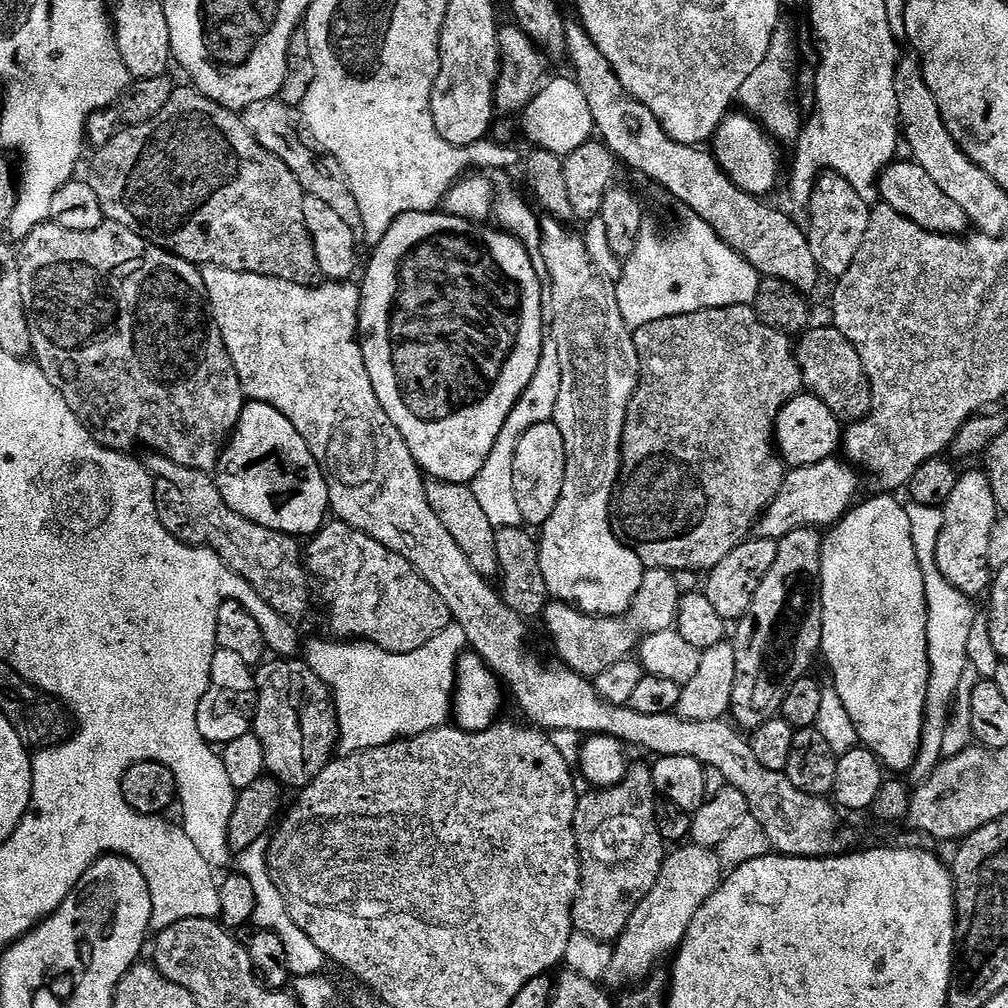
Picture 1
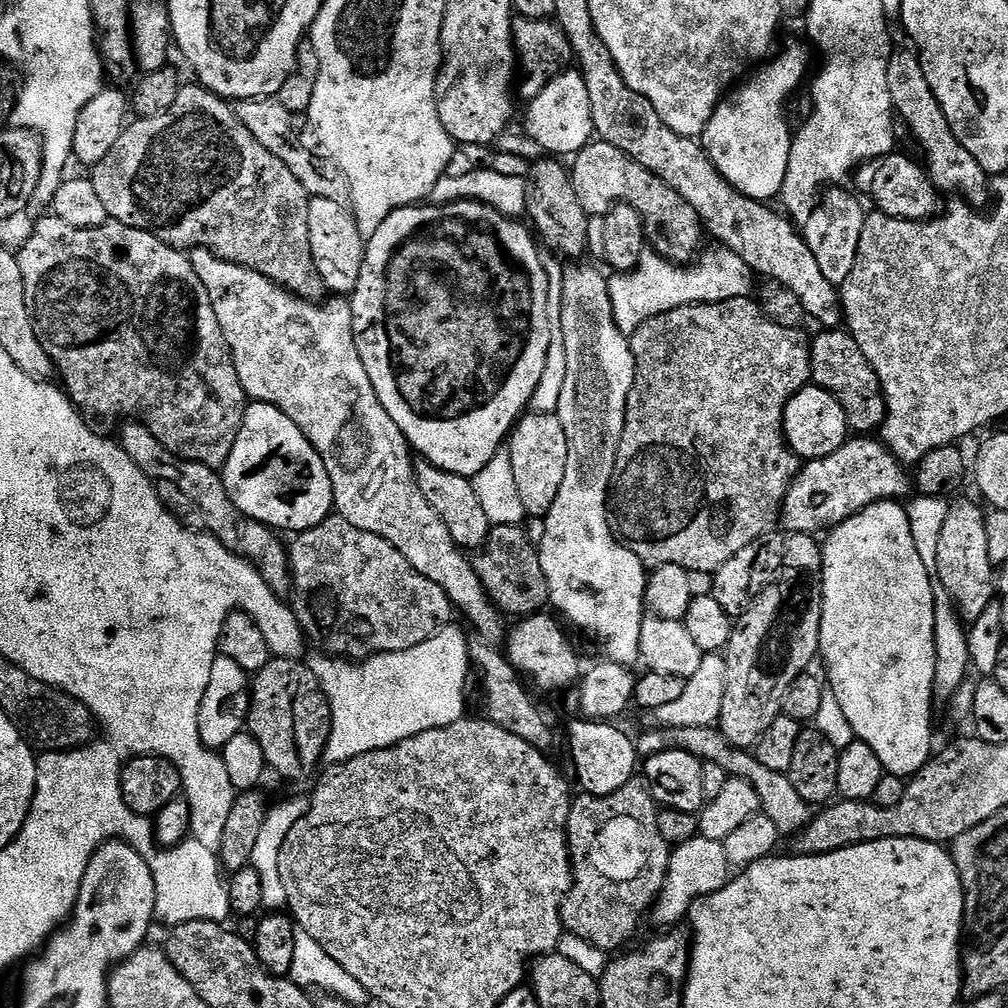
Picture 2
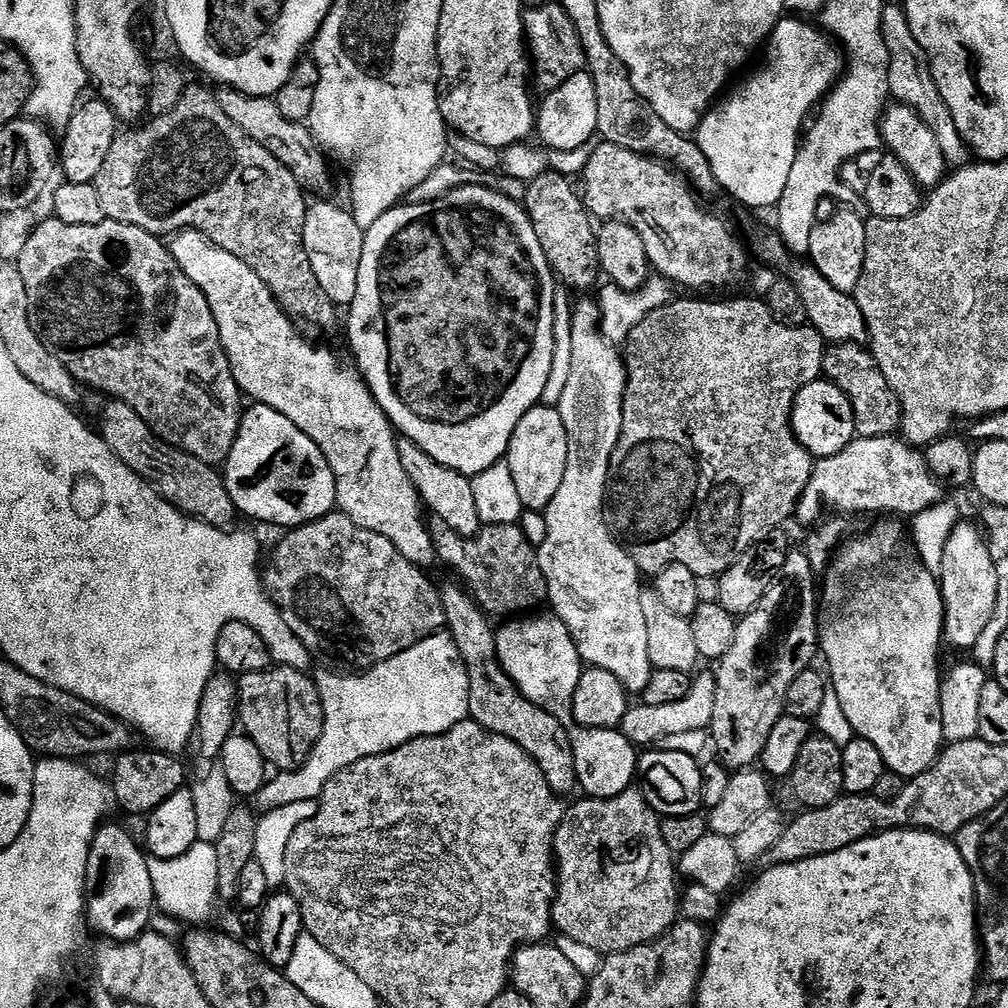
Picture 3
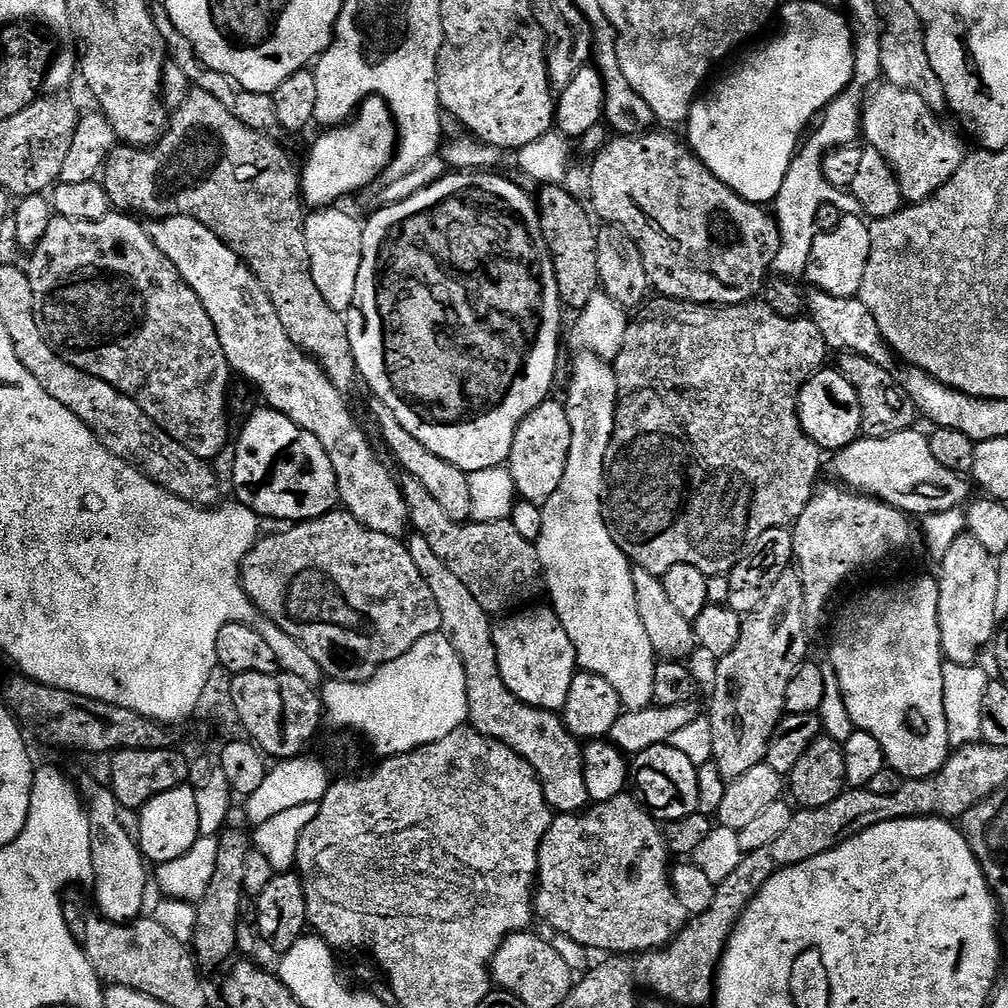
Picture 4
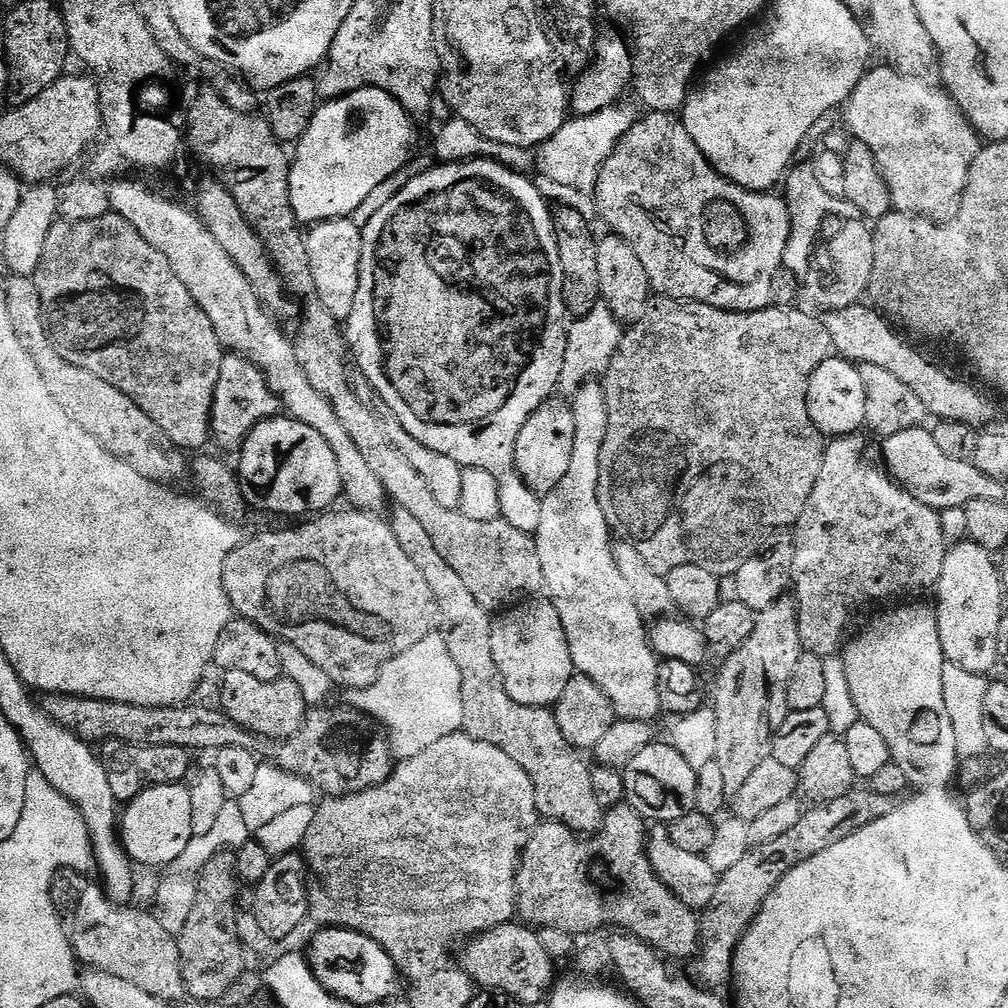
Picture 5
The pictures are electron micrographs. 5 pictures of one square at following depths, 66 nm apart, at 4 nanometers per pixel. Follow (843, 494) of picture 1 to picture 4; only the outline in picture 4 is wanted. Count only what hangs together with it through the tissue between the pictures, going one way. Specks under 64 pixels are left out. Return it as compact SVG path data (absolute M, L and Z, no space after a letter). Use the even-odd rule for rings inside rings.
M915 427L906 429L905 432L899 432L898 434L890 434L886 438L861 438L855 440L853 444L848 444L845 448L840 449L831 457L832 459L832 472L837 481L843 487L851 488L853 492L862 492L866 496L873 496L875 500L884 500L890 506L894 506L899 512L907 512L909 516L913 518L923 518L930 514L942 514L946 510L954 510L955 508L964 508L969 503L970 495L968 496L968 484L970 488L970 480L967 475L960 475L947 466L942 466L942 463L938 462L938 459L934 458L933 451L930 448L930 440L927 435L920 432L916 432Z

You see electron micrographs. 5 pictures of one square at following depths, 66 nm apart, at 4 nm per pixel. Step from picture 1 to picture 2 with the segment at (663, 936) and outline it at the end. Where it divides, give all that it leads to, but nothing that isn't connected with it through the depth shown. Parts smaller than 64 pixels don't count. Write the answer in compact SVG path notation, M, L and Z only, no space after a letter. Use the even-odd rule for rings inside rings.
M702 835L690 838L690 842L675 845L668 854L668 869L660 897L650 909L650 917L660 926L680 926L688 920L688 911L698 898L711 896L722 890L730 879L730 865L723 843Z

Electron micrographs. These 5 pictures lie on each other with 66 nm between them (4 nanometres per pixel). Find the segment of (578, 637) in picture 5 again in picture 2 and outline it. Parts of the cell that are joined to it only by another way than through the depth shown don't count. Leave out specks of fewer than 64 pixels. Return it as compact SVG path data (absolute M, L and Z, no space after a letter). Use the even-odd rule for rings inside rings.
M572 268L564 276L560 284L560 320L558 316L558 344L562 349L562 398L558 398L558 406L554 415L562 422L562 430L566 430L566 442L568 443L568 457L566 458L566 478L562 478L562 487L558 490L558 498L554 498L554 506L550 506L547 516L543 517L544 537L538 540L538 549L541 558L542 571L546 576L549 587L549 601L551 607L556 607L561 612L559 615L565 621L569 620L576 628L581 628L588 636L593 636L604 647L603 655L613 660L616 664L632 666L640 659L640 635L642 634L642 622L646 615L644 591L648 588L649 573L643 562L634 553L625 548L617 540L608 524L608 487L612 485L612 476L616 473L616 455L618 454L618 442L622 438L622 430L626 422L626 402L630 390L634 386L634 374L636 363L629 337L618 330L614 322L614 310L610 302L610 290L605 273L600 273L596 268Z

